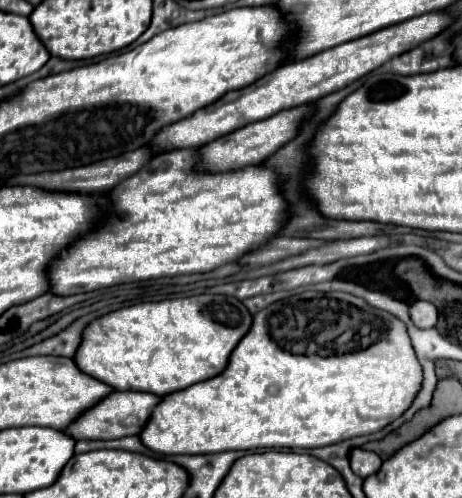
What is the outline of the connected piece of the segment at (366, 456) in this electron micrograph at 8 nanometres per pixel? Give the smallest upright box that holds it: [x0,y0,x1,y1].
[351,448,381,478]

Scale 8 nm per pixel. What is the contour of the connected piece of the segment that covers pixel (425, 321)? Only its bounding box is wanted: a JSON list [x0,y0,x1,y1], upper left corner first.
[409,300,439,328]

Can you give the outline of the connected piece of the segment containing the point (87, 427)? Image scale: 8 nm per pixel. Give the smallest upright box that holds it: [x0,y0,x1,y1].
[65,392,159,440]

